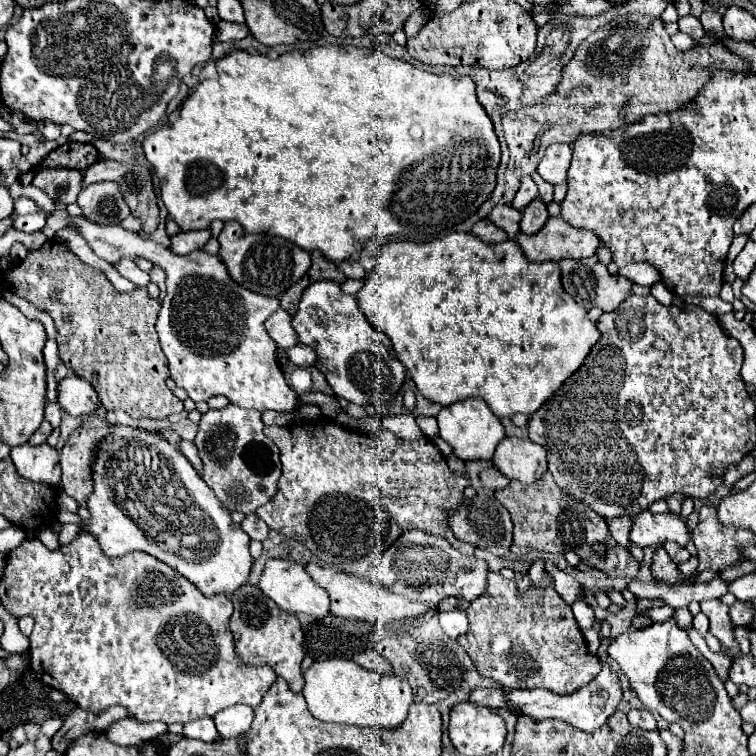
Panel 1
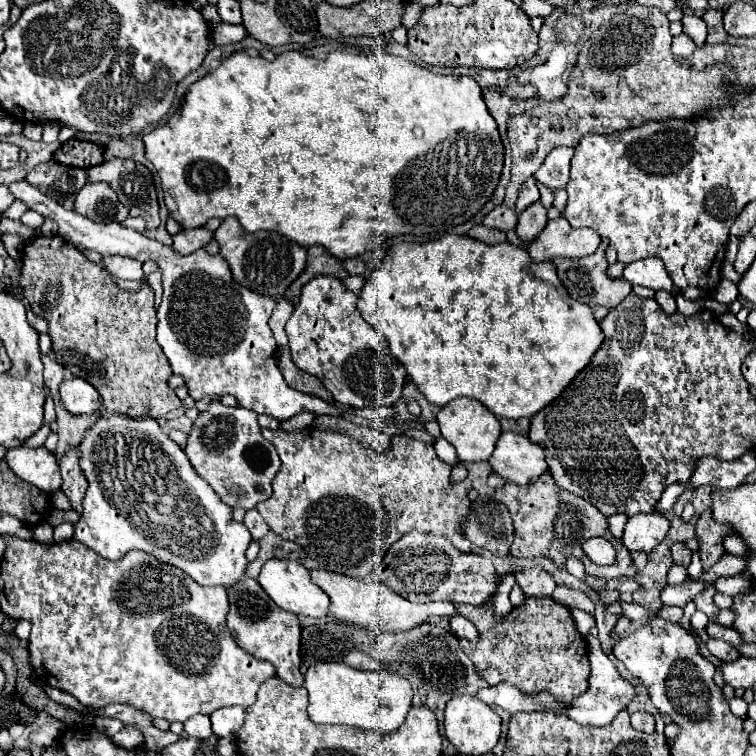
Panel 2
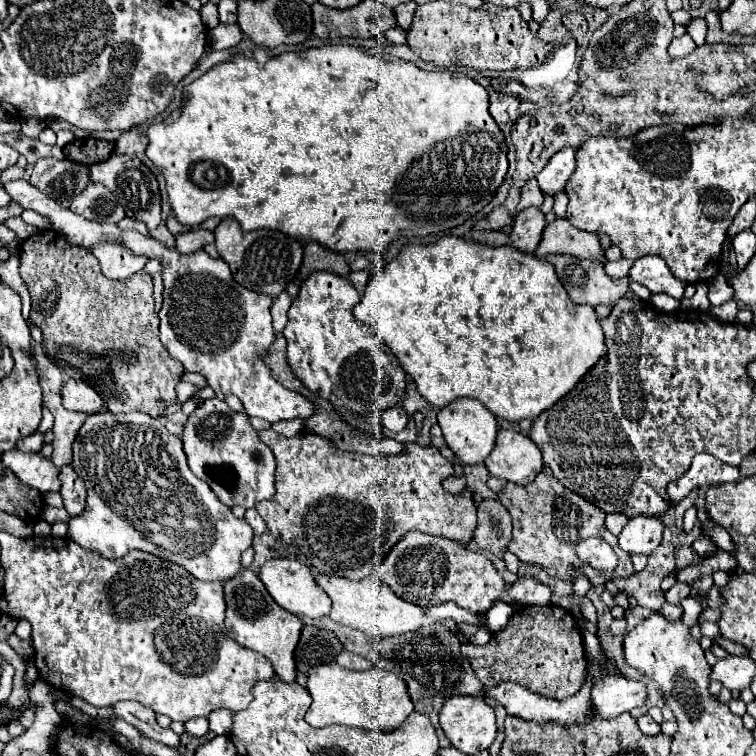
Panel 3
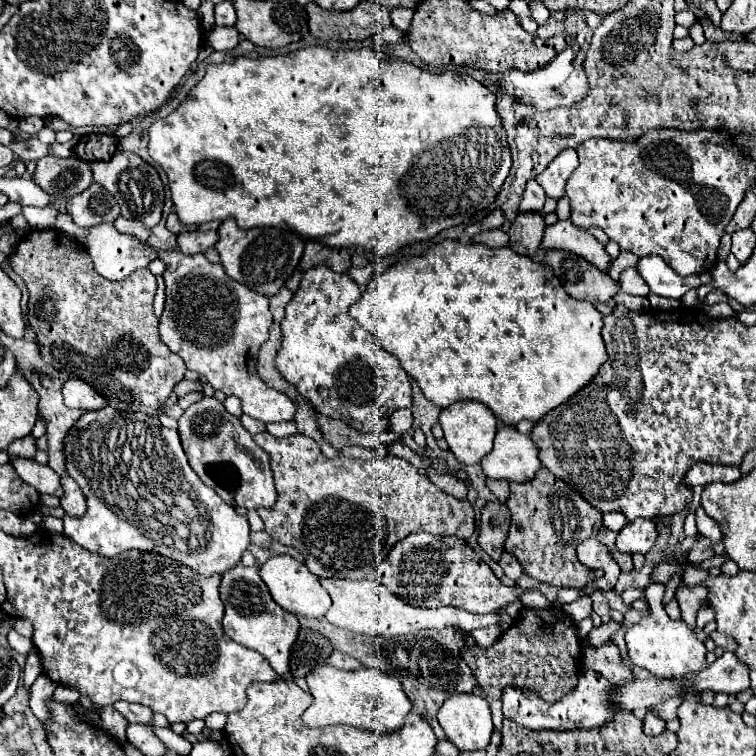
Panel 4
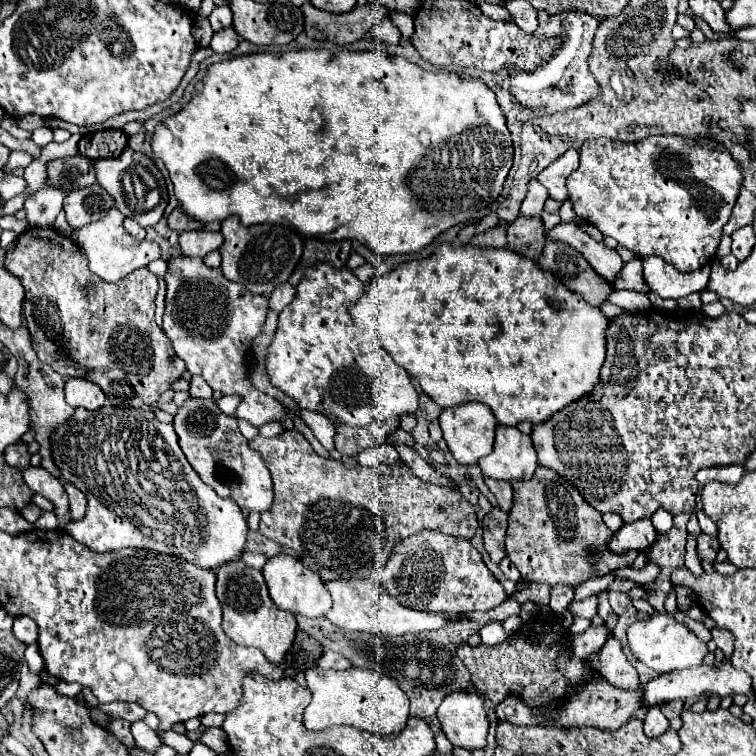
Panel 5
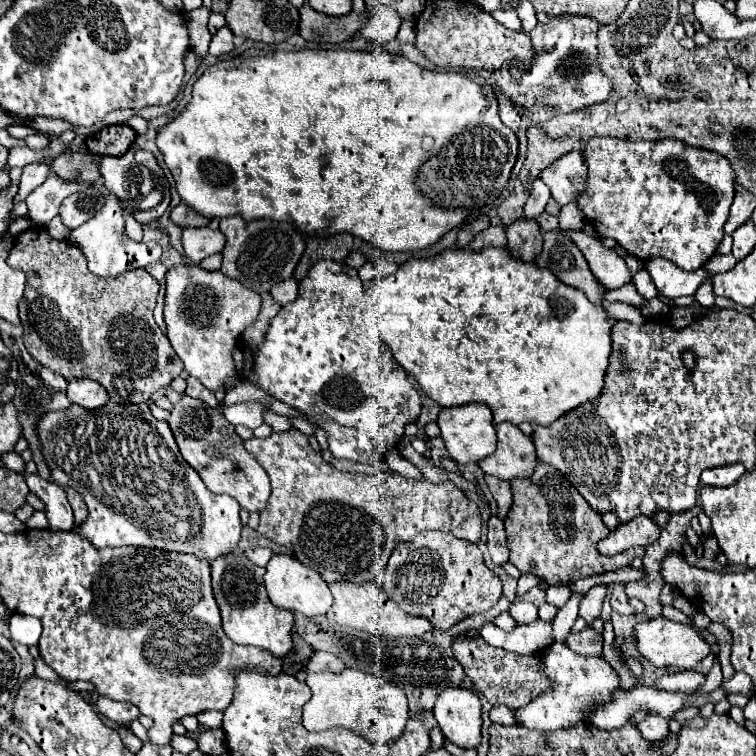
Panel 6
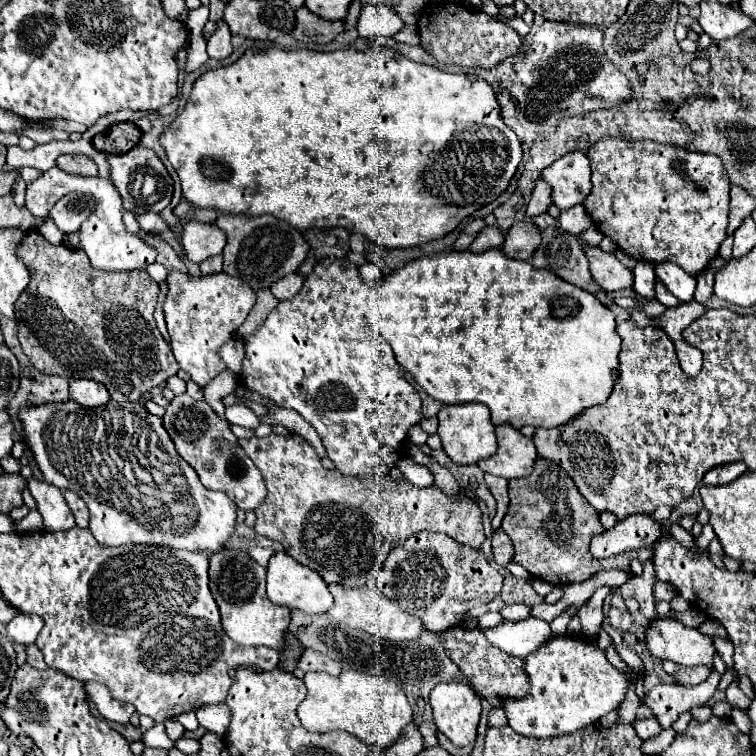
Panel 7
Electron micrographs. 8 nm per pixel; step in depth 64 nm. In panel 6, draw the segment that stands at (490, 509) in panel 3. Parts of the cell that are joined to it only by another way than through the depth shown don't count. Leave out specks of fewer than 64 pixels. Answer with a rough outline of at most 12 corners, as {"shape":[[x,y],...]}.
{"shape":[[496,514],[488,520],[488,550],[492,562],[508,560],[504,520]]}

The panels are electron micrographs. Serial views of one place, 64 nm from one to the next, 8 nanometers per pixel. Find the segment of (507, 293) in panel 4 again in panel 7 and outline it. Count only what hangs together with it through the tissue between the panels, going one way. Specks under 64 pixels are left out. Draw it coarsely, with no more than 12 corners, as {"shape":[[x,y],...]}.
{"shape":[[500,248],[382,278],[368,324],[442,404],[602,404],[596,296]]}

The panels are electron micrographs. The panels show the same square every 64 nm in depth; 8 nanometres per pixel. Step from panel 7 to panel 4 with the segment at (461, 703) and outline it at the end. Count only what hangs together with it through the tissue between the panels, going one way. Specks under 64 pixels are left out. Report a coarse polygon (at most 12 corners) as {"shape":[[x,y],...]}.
{"shape":[[478,694],[450,696],[438,722],[460,752],[486,750],[494,732]]}

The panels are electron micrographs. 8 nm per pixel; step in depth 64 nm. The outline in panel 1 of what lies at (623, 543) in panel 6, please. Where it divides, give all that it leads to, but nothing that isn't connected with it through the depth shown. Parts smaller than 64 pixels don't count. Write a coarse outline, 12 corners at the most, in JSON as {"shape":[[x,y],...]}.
{"shape":[[680,514],[634,516],[630,542],[640,548],[678,542],[688,530]]}

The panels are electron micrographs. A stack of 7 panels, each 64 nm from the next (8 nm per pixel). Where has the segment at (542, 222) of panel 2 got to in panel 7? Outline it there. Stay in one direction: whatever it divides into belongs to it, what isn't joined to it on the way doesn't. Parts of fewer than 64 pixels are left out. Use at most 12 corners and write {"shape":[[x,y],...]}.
{"shape":[[530,218],[506,232],[502,252],[530,260],[540,246],[540,230]]}

